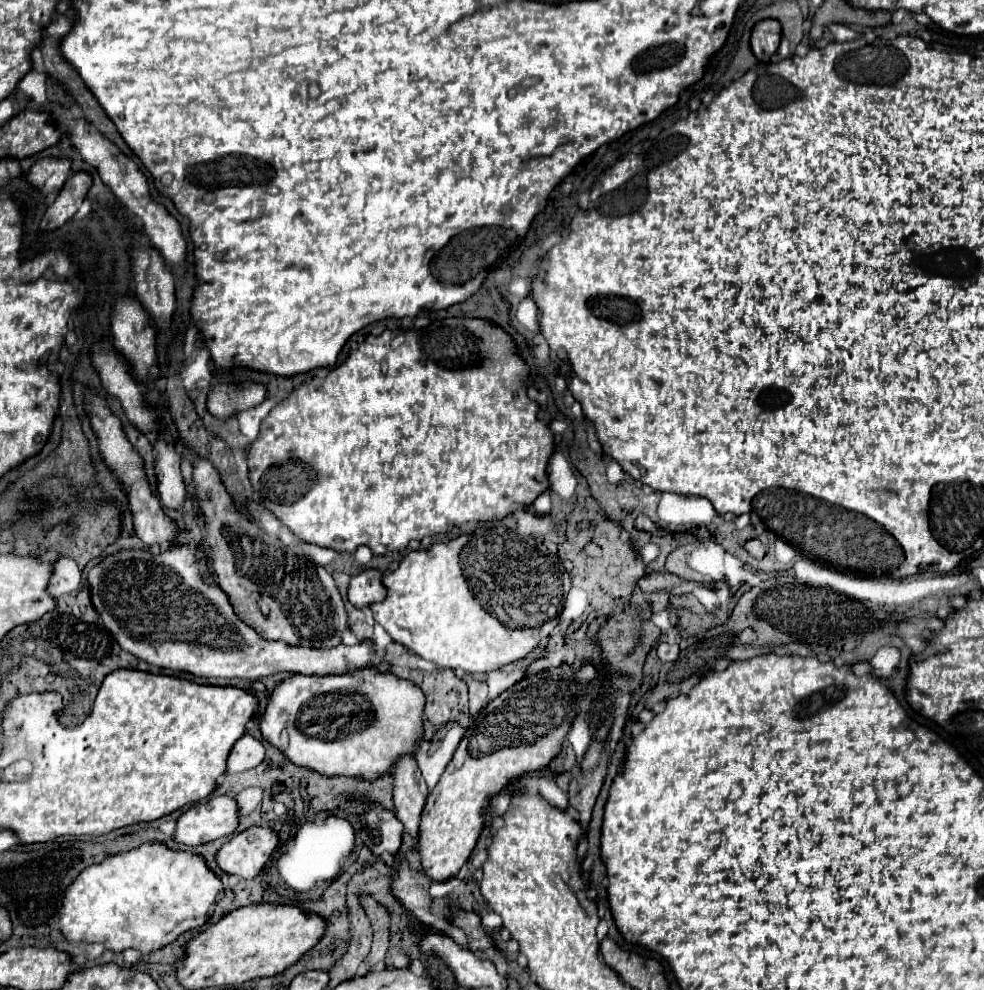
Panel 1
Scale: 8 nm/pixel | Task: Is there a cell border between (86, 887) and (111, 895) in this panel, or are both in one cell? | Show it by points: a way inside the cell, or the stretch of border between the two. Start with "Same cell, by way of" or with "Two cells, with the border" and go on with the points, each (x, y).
Same cell, by way of (100, 889)

